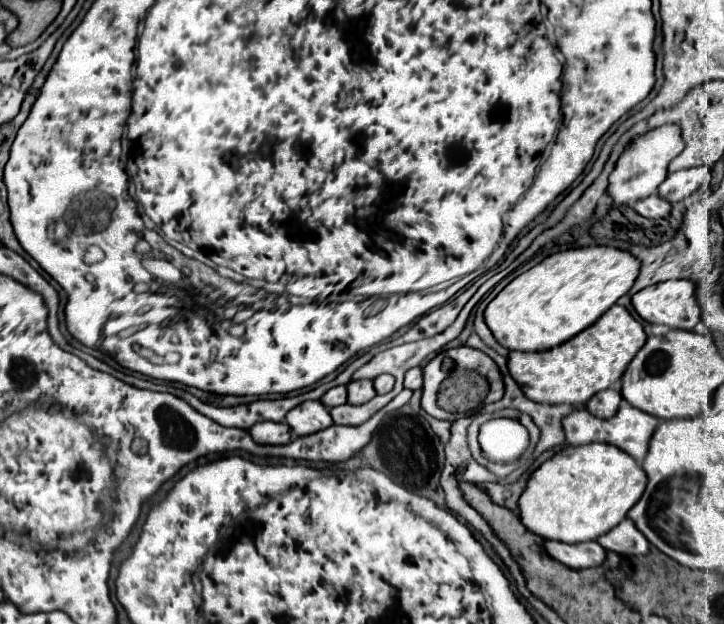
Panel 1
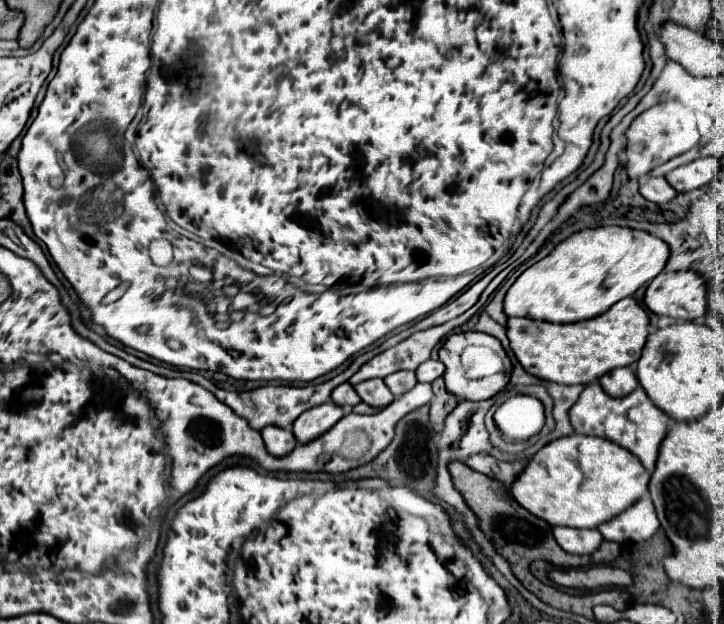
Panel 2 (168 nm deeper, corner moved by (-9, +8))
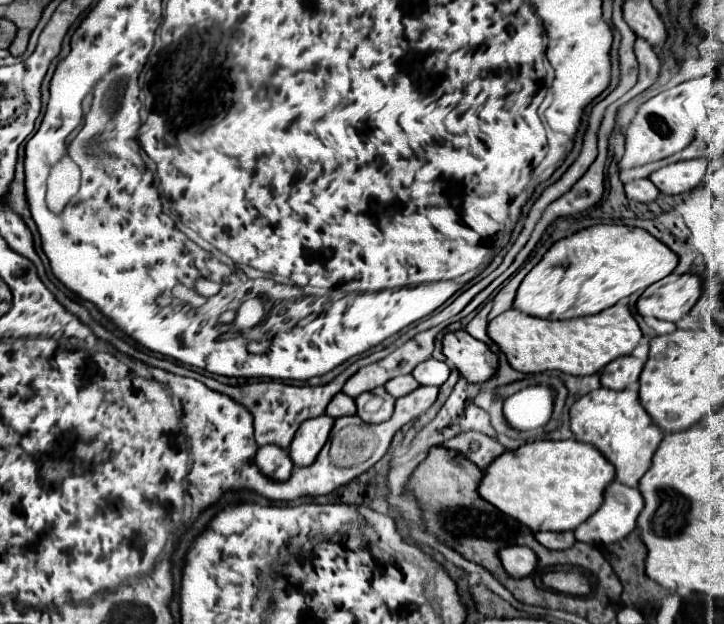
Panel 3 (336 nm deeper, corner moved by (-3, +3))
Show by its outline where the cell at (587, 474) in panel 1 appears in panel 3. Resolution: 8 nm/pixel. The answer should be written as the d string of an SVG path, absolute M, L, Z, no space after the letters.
M577 439L567 441L533 441L517 447L515 451L505 451L493 459L479 481L479 495L495 505L499 511L509 513L513 519L521 521L533 531L573 531L577 523L583 523L601 505L601 495L605 487L615 479L613 465L595 449Z

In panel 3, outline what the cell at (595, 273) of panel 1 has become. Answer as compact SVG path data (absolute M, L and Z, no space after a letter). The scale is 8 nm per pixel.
M593 225L551 245L521 281L513 307L543 319L595 315L637 291L645 291L655 281L671 275L675 267L677 255L645 229Z

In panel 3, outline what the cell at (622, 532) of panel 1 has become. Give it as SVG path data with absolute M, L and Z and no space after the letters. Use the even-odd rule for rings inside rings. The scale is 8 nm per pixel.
M619 481L609 483L603 505L583 521L573 533L577 541L609 545L627 537L637 527L637 517L643 509L643 497L635 487L627 487ZM623 495L625 501L617 497Z

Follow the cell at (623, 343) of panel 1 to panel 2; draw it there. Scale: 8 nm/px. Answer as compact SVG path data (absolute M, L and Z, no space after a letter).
M635 298L619 300L605 314L575 322L575 324L551 324L529 318L509 318L507 338L517 360L527 374L557 382L557 384L591 384L603 374L631 366L639 360L641 348L649 334L649 316L635 302Z

